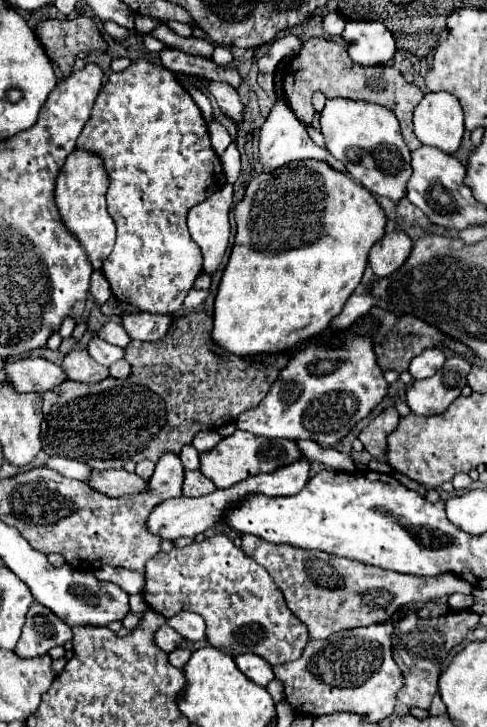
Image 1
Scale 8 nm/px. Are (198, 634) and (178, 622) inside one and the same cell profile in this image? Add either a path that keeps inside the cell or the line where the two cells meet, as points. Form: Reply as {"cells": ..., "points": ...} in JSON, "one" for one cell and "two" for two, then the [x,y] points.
{"cells":"one","points":[[196,634]]}

